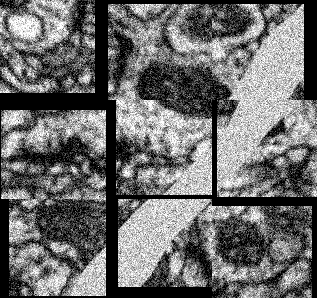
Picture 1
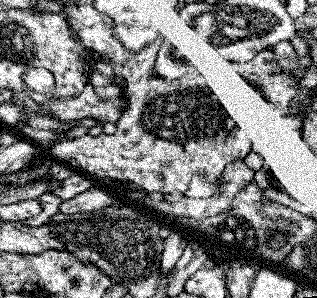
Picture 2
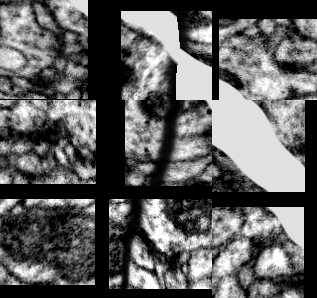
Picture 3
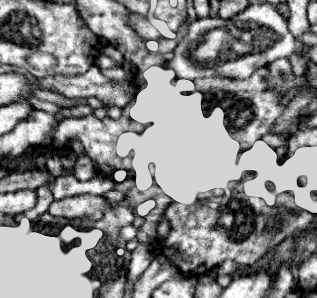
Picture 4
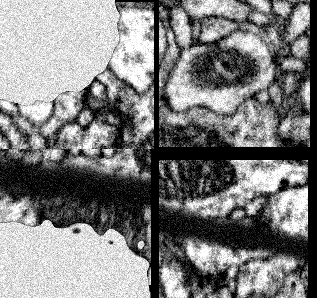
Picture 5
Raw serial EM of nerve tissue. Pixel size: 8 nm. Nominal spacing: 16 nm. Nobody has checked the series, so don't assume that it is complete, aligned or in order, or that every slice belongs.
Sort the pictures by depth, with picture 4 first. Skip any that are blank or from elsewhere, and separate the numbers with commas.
4, 2, 1, 3, 5

